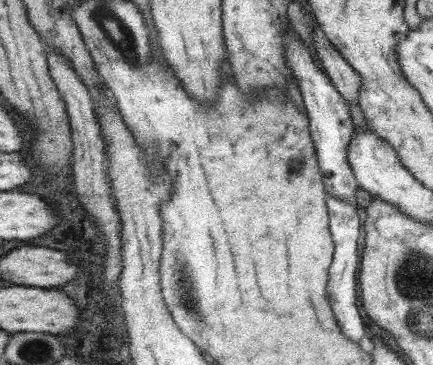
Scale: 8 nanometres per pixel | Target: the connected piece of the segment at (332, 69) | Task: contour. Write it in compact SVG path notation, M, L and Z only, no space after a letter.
M312 16L312 41L318 59L321 61L325 73L332 79L332 84L340 92L348 106L357 105L359 87L361 87L361 76L351 69L347 61L339 55L339 52L327 41L325 33L321 31L317 21Z

